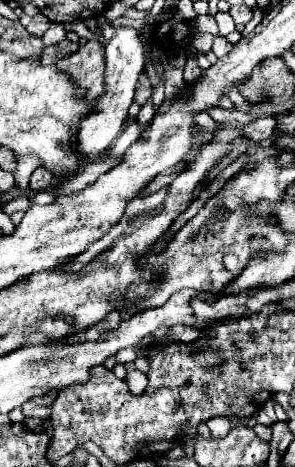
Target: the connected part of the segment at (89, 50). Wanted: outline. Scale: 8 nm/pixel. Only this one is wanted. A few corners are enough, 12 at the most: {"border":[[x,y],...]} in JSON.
{"border":[[85,41],[55,65],[83,81],[91,101],[105,91],[105,47]]}

